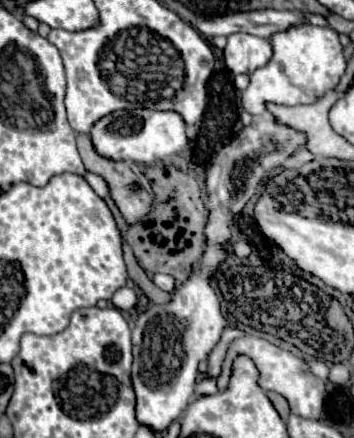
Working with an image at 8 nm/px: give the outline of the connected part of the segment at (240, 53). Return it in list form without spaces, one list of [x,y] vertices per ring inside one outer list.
[[[230,34],[224,46],[224,64],[232,74],[252,74],[272,56],[272,46],[266,38],[252,34]]]

